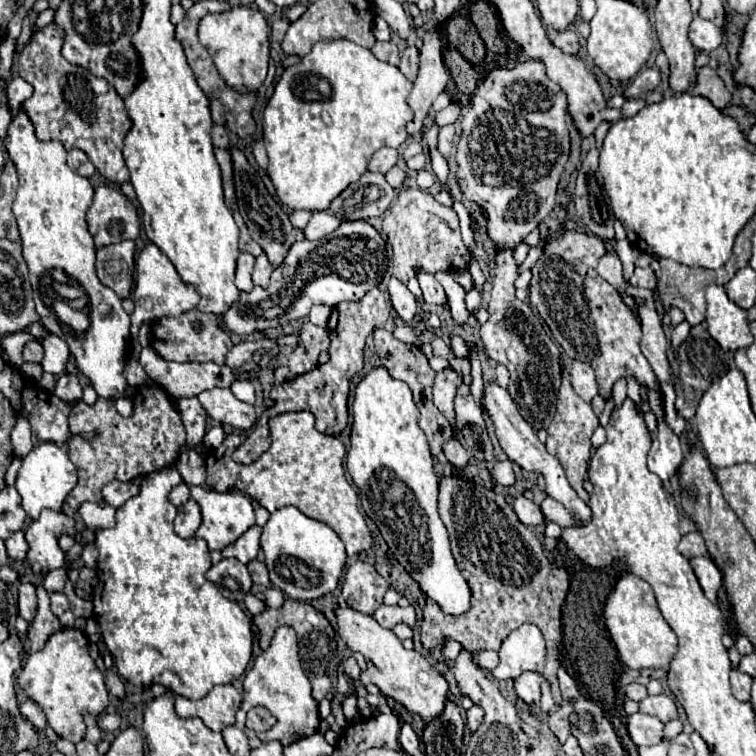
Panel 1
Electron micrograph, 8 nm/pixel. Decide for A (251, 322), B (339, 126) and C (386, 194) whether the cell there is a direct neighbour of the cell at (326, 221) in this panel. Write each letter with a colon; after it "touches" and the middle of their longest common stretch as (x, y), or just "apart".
A: touches (324, 236)
B: touches (320, 209)
C: touches (334, 215)

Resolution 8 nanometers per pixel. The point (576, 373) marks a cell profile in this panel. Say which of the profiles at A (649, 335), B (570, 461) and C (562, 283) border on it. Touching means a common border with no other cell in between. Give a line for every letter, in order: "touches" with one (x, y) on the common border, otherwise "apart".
A: apart
B: touches (574, 389)
C: touches (591, 368)

